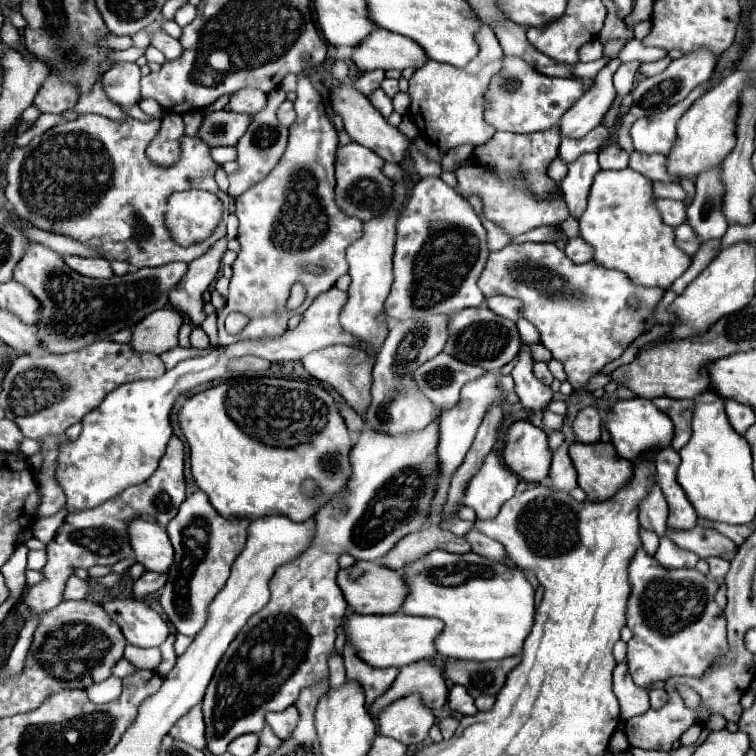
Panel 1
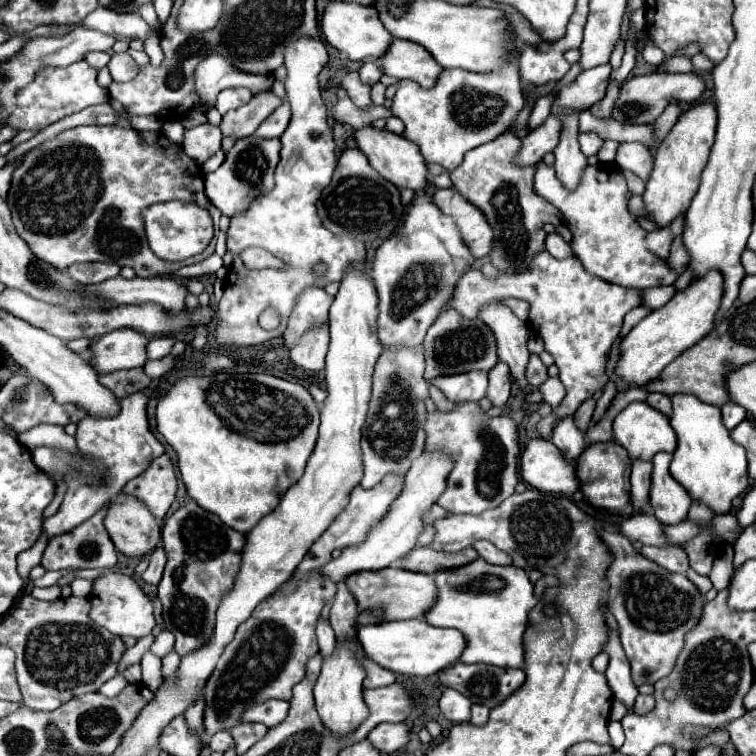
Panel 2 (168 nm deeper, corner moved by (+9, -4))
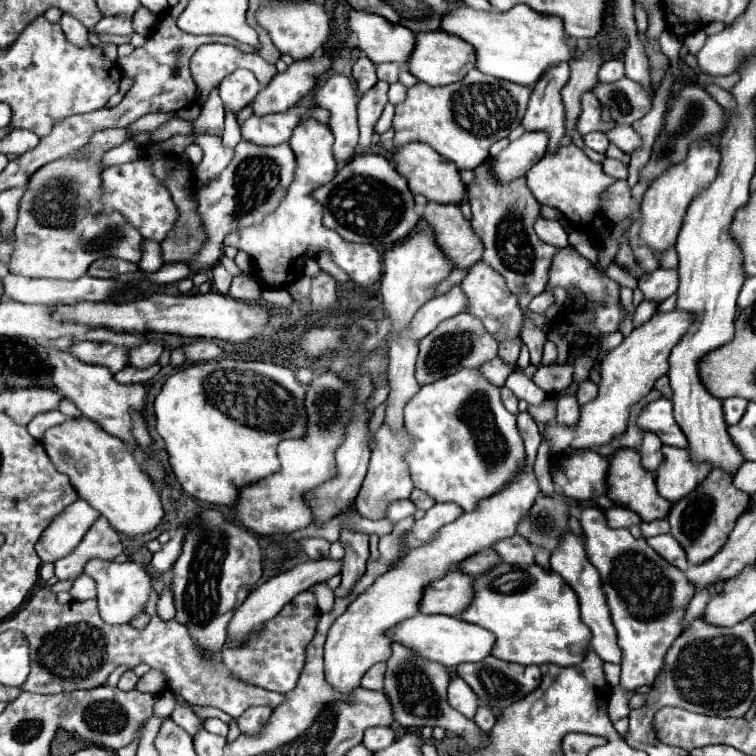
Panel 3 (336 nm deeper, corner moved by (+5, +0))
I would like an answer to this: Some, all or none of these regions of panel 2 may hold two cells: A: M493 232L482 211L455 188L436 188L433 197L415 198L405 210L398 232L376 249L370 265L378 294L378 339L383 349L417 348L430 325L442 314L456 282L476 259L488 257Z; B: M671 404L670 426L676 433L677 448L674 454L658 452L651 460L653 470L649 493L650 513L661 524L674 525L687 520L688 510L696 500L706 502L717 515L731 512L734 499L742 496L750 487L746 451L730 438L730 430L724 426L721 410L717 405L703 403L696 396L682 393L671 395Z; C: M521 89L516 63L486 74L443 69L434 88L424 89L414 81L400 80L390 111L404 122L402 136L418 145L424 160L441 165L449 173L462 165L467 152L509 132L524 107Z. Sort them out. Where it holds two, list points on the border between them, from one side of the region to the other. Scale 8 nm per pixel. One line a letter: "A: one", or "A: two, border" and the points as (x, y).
A: two, border (432, 198), (431, 200), (434, 204), (454, 221), (462, 243), (475, 259)
B: two, border (673, 454), (668, 468), (669, 473), (689, 493), (693, 500)
C: one

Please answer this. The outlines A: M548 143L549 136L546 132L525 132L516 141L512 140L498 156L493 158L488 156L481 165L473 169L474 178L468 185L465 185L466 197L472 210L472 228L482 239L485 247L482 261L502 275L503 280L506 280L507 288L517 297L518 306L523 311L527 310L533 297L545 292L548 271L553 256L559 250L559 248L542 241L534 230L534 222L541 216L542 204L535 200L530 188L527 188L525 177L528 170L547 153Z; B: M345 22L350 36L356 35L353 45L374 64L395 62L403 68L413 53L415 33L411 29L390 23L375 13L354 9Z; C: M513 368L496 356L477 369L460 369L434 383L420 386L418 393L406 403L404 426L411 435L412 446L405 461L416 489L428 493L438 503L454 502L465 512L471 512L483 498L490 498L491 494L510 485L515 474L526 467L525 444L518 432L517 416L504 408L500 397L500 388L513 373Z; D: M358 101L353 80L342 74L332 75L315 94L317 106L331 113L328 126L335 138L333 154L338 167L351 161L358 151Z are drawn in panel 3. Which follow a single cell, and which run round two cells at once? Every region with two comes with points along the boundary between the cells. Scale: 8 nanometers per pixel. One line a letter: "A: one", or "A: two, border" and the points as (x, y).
A: two, border (493, 158), (490, 168), (496, 179), (504, 183), (516, 177), (524, 176)
B: one
C: two, border (476, 370), (491, 384), (499, 388)
D: one

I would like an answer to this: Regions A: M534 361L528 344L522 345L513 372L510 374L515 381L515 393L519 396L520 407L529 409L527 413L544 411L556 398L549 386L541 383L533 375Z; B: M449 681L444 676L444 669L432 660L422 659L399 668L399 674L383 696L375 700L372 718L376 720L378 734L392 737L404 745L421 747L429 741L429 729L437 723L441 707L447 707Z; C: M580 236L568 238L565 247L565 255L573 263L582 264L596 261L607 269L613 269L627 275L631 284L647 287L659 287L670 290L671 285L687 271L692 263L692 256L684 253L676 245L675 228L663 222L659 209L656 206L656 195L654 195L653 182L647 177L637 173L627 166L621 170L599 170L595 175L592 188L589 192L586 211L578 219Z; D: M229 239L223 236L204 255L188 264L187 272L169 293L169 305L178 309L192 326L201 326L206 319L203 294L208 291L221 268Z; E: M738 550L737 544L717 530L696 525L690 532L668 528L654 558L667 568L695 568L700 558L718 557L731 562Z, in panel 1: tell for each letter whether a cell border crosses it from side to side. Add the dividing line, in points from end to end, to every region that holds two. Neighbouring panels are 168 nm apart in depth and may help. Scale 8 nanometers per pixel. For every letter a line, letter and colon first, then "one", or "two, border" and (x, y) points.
A: one
B: two, border (437, 711), (427, 704), (418, 692), (412, 692), (400, 696), (387, 704), (375, 719)
C: two, border (579, 236), (593, 250), (594, 259)
D: one
E: two, border (666, 536), (679, 546), (692, 550), (700, 557)

